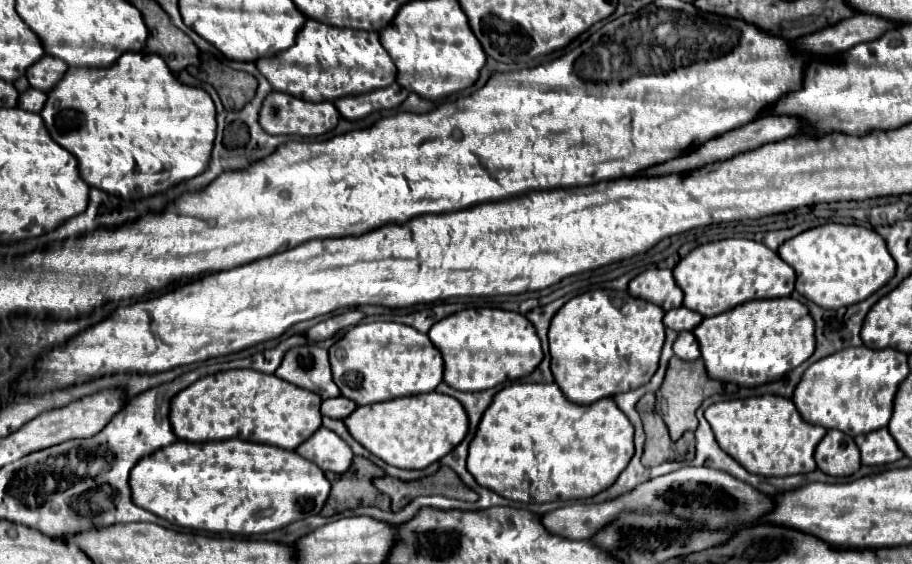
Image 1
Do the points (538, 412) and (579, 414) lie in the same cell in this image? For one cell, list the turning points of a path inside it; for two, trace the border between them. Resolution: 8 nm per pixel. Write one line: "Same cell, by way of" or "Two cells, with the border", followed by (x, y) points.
Same cell, by way of (553, 409)

